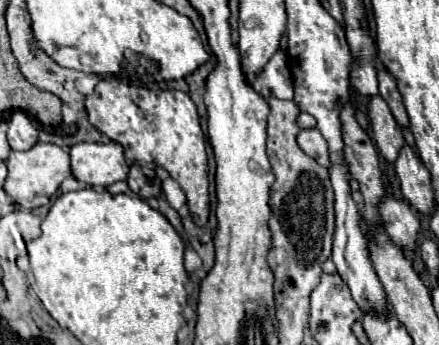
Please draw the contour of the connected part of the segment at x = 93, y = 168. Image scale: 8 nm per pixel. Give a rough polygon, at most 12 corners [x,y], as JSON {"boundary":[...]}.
{"boundary":[[116,142],[70,148],[72,176],[88,186],[126,180]]}

